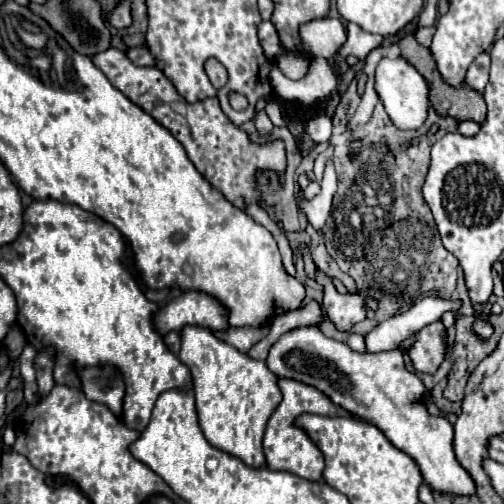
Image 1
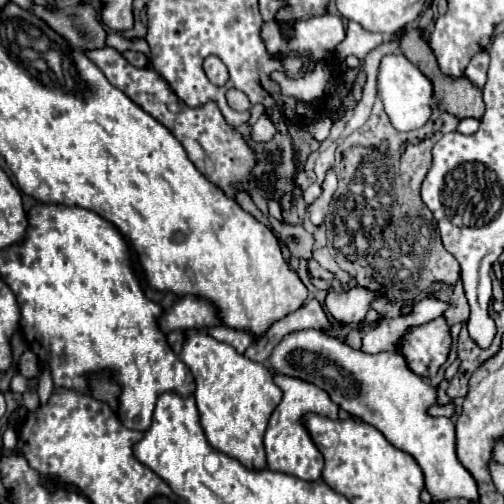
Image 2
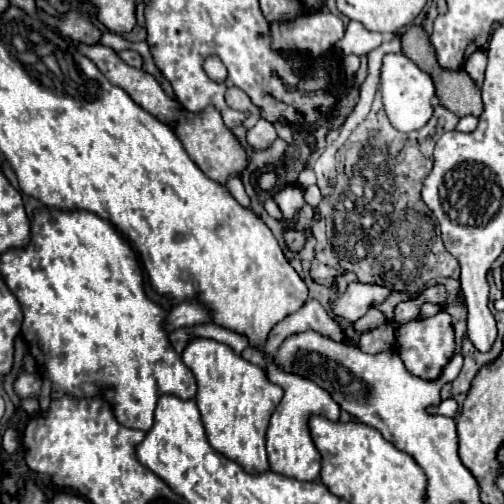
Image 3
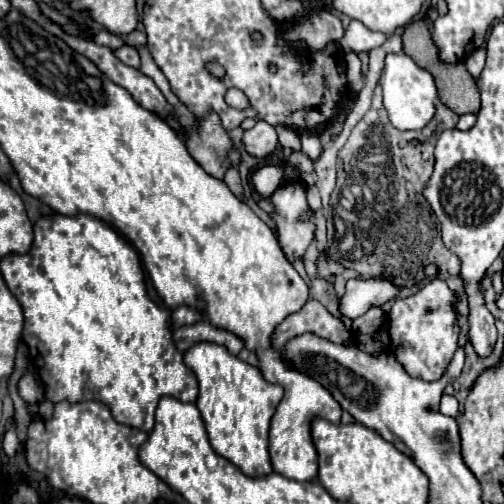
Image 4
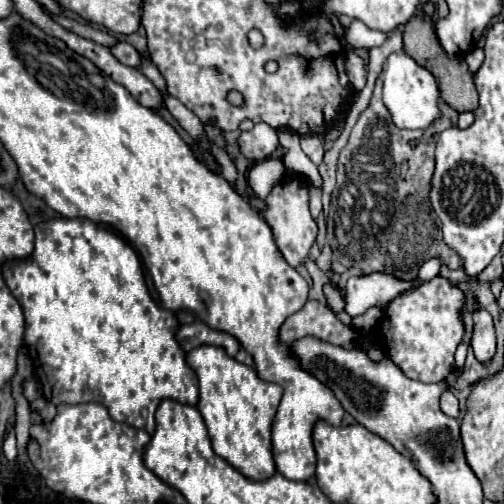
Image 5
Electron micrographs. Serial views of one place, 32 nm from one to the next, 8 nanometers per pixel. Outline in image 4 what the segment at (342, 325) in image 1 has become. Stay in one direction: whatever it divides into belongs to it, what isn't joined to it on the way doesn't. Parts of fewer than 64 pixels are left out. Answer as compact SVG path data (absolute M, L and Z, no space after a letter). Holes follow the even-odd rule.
M384 278L350 280L346 286L346 294L338 300L338 312L350 320L356 320L358 316L366 314L366 310L372 308L374 302L376 306L382 306L384 302L394 298L396 292L398 288Z

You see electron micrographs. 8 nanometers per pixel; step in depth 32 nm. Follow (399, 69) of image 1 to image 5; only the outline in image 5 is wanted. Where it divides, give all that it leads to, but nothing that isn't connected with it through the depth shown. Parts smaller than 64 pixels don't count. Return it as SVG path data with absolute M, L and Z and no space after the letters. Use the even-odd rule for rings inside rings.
M400 52L400 54L392 54L388 56L384 70L382 70L382 82L384 82L384 104L392 116L392 122L398 128L428 128L432 124L432 120L436 120L440 116L438 110L438 86L434 76L418 66L408 54Z

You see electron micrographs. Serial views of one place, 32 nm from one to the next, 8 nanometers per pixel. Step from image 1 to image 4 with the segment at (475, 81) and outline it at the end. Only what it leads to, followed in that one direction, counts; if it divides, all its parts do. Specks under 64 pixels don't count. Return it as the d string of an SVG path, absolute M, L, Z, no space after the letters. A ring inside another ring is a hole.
M484 48L474 50L474 52L466 58L464 64L466 64L470 76L472 76L474 80L478 80L480 74L482 74L482 68L484 68L484 64L486 64L486 50L484 50Z

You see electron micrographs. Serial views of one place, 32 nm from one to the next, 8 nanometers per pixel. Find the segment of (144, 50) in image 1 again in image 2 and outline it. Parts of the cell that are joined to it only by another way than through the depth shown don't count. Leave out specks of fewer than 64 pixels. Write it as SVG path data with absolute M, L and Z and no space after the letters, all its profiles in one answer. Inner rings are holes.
M128 50L128 52L124 52L124 58L126 58L130 64L138 66L138 68L144 68L144 66L148 66L148 62L150 62L146 54L142 54L142 52L134 52L134 50Z

